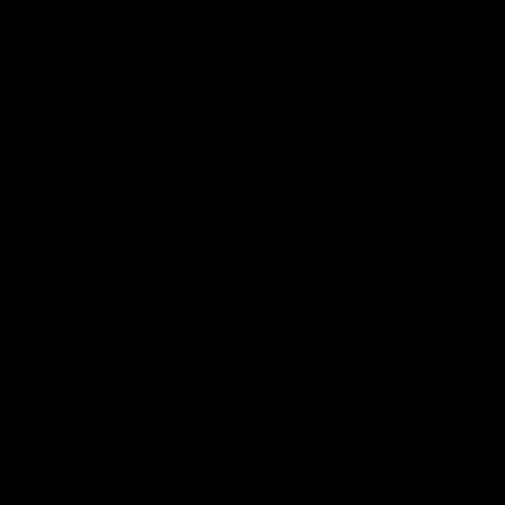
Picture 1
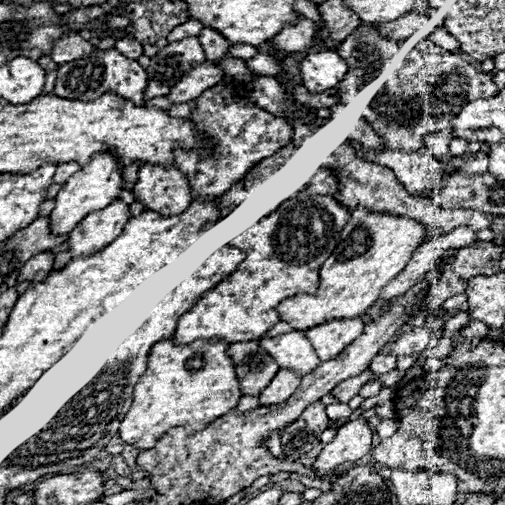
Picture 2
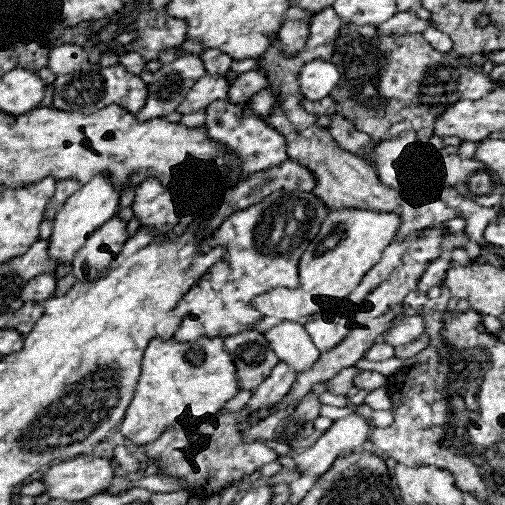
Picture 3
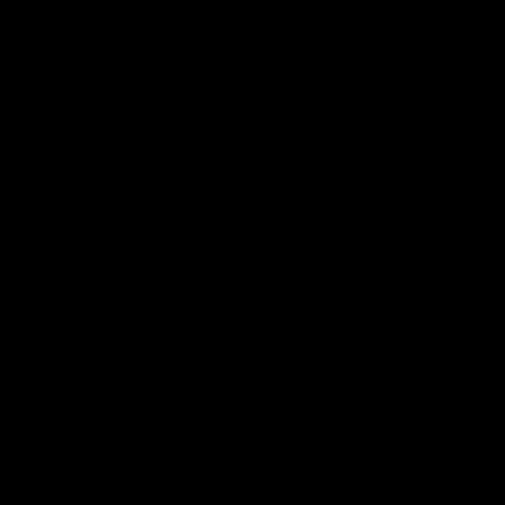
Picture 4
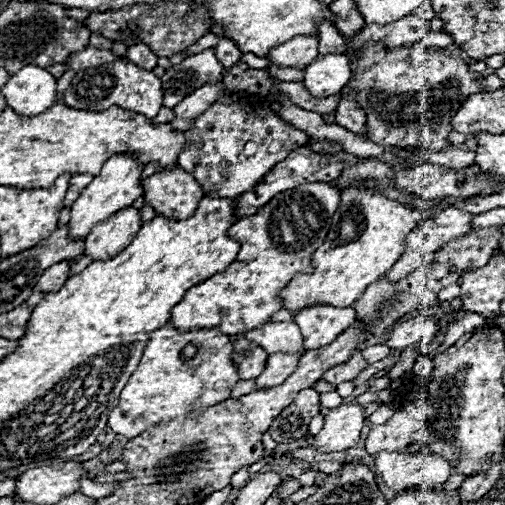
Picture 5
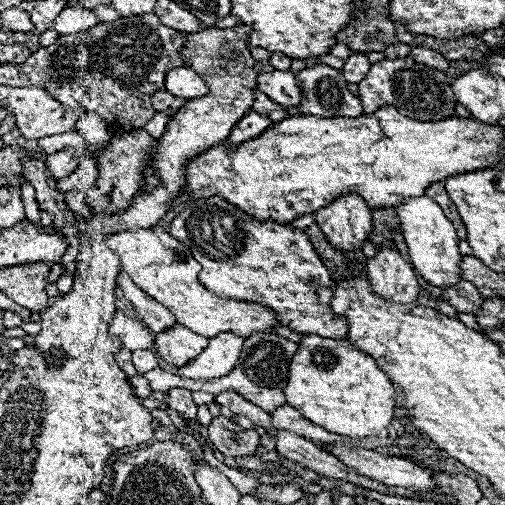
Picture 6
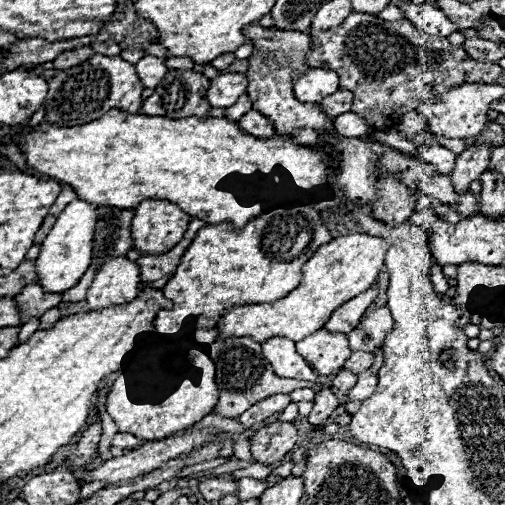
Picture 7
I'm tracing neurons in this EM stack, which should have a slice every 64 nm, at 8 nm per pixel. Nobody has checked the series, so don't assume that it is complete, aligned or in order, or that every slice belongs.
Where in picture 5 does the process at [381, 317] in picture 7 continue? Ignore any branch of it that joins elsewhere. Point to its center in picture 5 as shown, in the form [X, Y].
[423, 329]

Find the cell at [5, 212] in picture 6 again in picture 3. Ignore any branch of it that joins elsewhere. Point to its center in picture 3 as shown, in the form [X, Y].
[501, 233]

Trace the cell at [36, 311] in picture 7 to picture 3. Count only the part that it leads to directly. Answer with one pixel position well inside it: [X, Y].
[42, 287]

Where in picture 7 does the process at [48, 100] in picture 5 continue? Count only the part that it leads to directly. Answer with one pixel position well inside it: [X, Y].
[17, 95]

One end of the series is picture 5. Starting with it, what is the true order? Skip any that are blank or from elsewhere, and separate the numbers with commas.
5, 2, 3, 6, 7

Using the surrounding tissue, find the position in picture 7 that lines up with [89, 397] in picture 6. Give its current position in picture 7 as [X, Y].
[415, 397]

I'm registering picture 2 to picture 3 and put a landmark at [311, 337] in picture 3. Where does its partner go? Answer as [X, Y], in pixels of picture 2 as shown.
[311, 349]

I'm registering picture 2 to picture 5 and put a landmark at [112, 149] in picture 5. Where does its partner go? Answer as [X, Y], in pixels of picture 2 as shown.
[100, 137]

